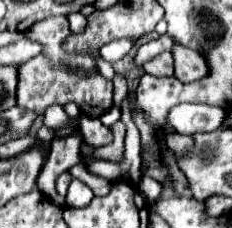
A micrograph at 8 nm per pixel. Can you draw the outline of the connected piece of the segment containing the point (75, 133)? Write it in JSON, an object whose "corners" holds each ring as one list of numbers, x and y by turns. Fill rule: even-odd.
{"corners":[[79,117,71,119,65,127,55,129,55,137,51,141,51,153,45,159,43,169,37,177,39,191,47,193,55,205,65,205,65,197,57,195,57,191,55,191,55,179,61,173,65,173,69,167,73,167,77,163,87,163,79,155,81,143,83,143,83,137,81,137,81,129,79,129]]}

